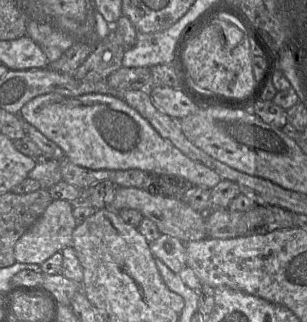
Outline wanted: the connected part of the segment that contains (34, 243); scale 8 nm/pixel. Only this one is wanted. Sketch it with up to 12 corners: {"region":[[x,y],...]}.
{"region":[[53,200],[16,242],[16,262],[41,265],[72,245],[69,201]]}

